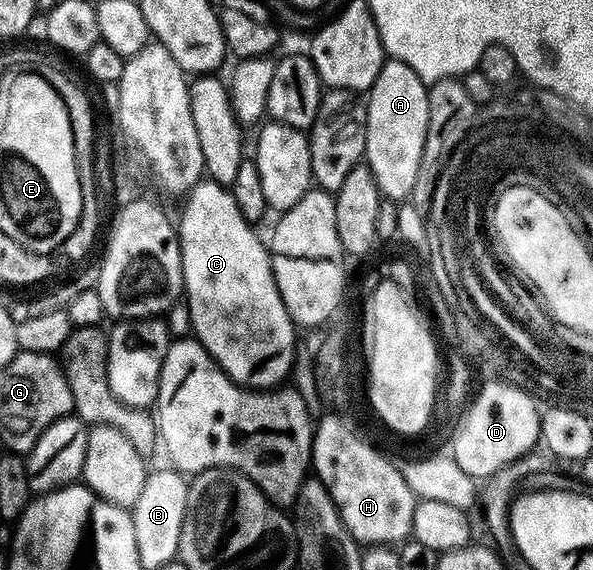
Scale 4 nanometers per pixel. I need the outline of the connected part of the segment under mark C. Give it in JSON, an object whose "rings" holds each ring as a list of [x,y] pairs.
{"rings":[[[202,179],[189,190],[184,201],[181,222],[178,220],[175,228],[181,240],[185,280],[183,297],[190,309],[192,336],[201,342],[217,366],[237,385],[258,391],[280,386],[293,369],[299,350],[296,344],[298,330],[277,290],[273,278],[273,257],[266,242],[263,237],[261,241],[260,235],[253,230],[256,228],[245,218],[243,211],[239,211],[239,203],[235,203],[232,192],[226,186]]]}

